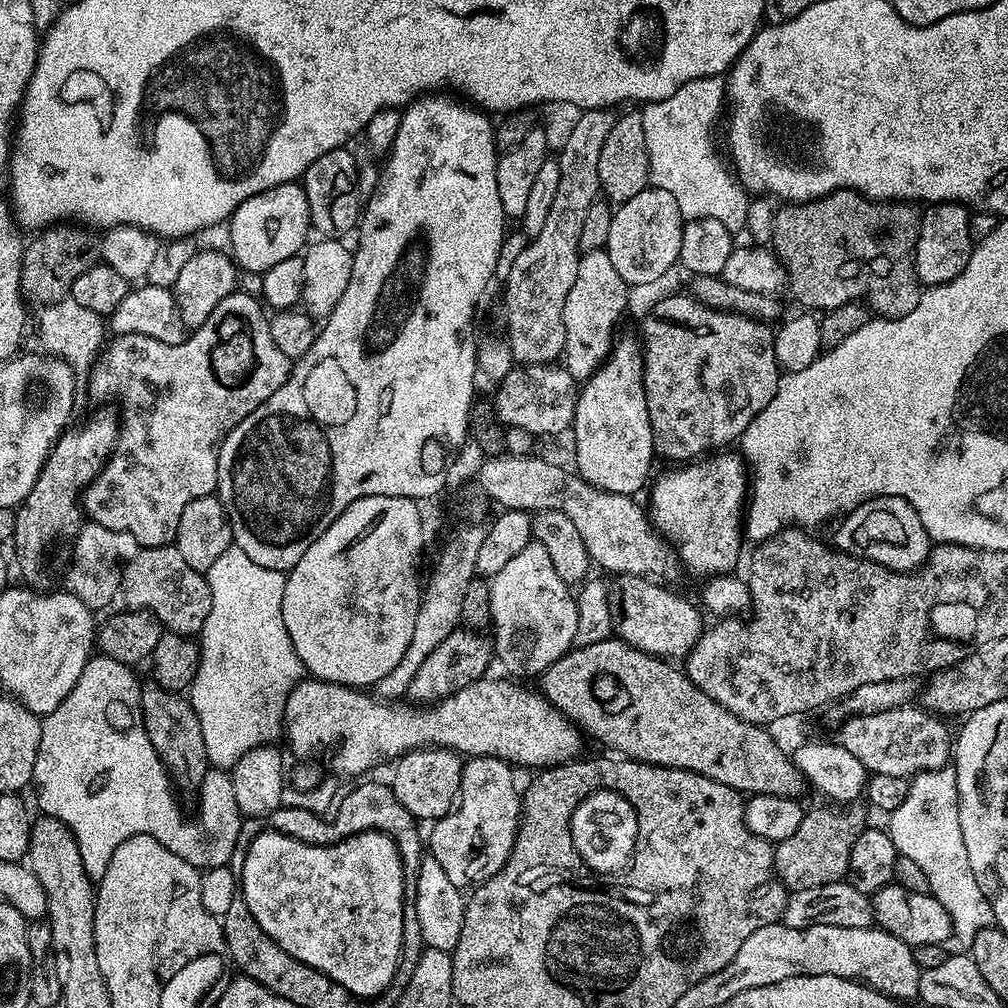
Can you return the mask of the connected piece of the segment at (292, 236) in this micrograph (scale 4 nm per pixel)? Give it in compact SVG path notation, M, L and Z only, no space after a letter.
M293 182L254 194L254 198L246 198L246 202L232 212L227 228L228 240L232 243L230 255L245 273L262 274L285 258L301 255L310 240L308 203L303 187Z

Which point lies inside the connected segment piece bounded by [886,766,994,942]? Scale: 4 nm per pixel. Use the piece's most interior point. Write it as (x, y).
(925, 828)

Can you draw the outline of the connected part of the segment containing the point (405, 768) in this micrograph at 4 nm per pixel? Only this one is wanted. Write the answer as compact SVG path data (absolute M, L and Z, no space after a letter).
M416 748L395 761L396 769L392 772L390 783L394 798L402 802L406 810L417 821L435 822L441 820L447 812L452 811L457 796L460 795L460 779L464 769L461 757L449 748Z

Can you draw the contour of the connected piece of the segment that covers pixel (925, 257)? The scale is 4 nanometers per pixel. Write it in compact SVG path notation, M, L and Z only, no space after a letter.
M943 200L941 204L927 205L920 212L920 229L918 242L914 250L914 270L916 279L924 286L947 284L958 278L970 262L974 241L970 234L970 212L963 204L956 204L952 200Z

